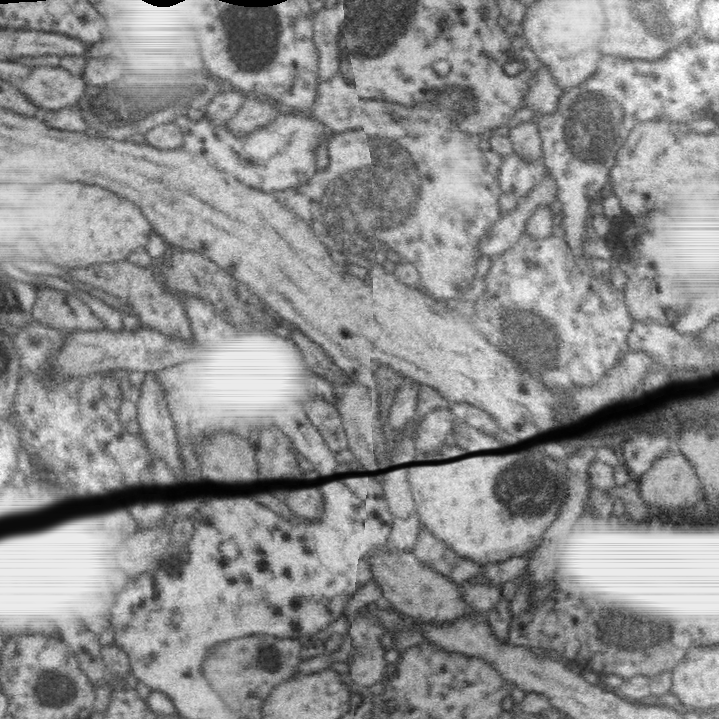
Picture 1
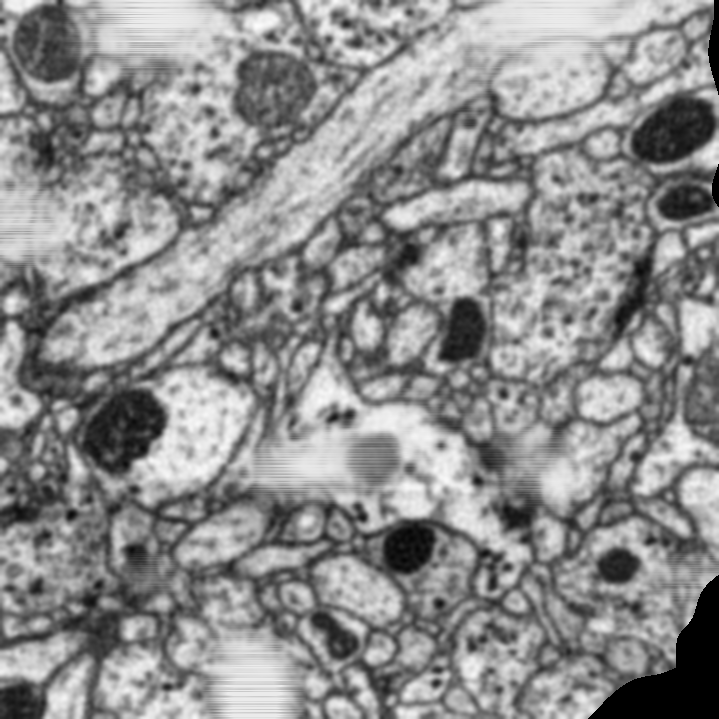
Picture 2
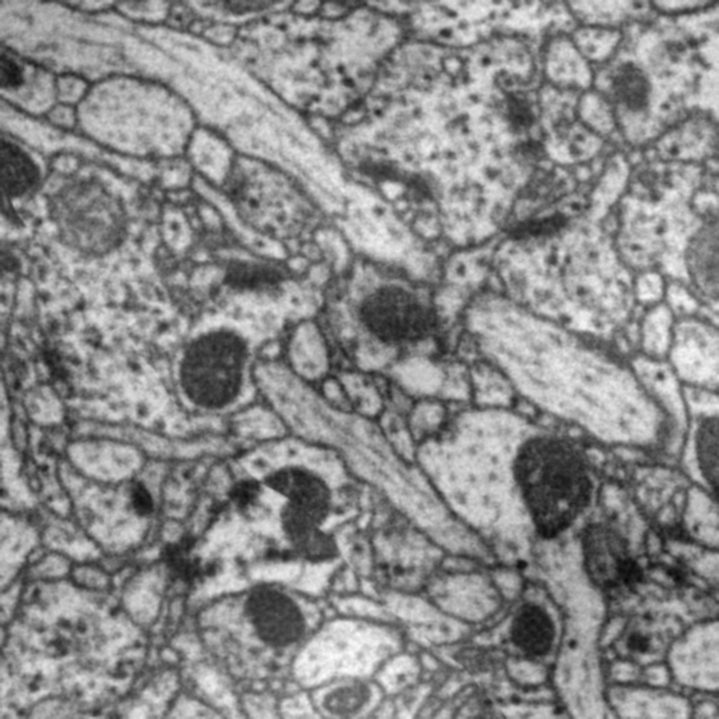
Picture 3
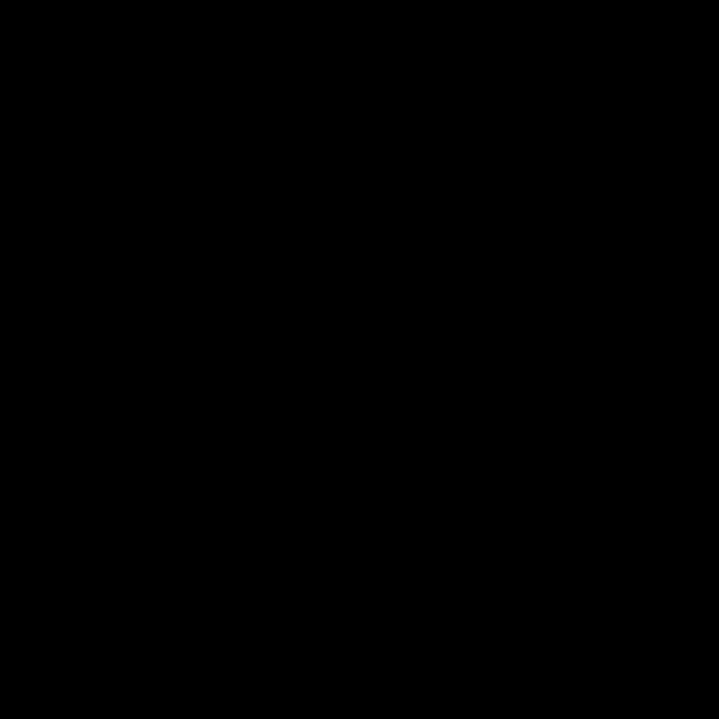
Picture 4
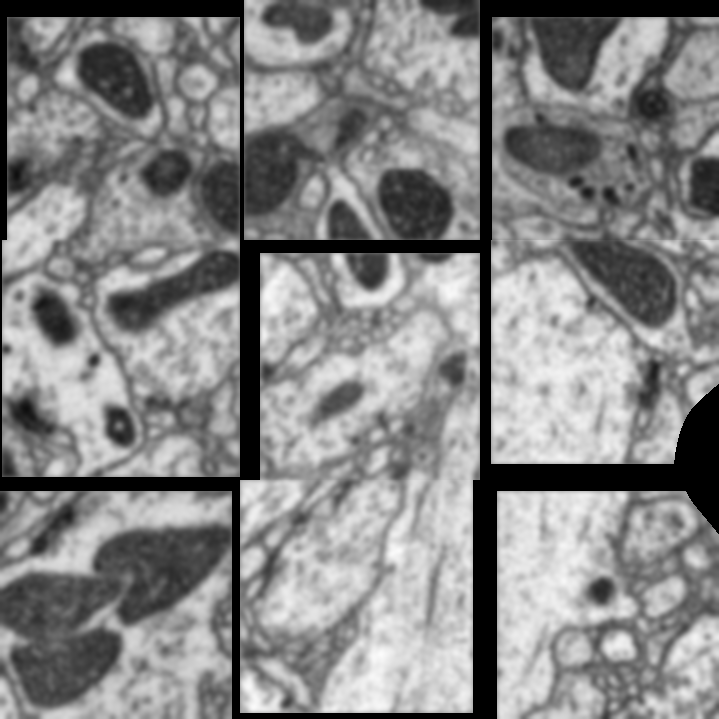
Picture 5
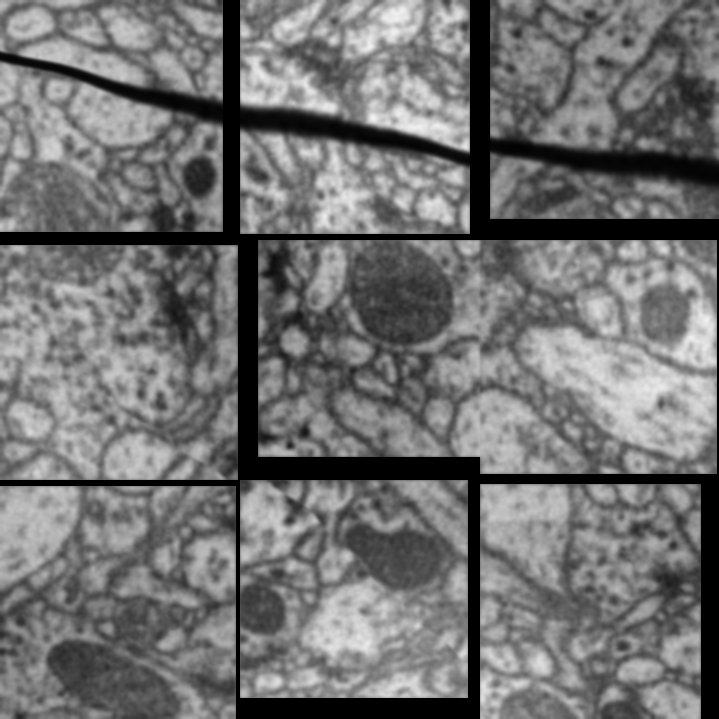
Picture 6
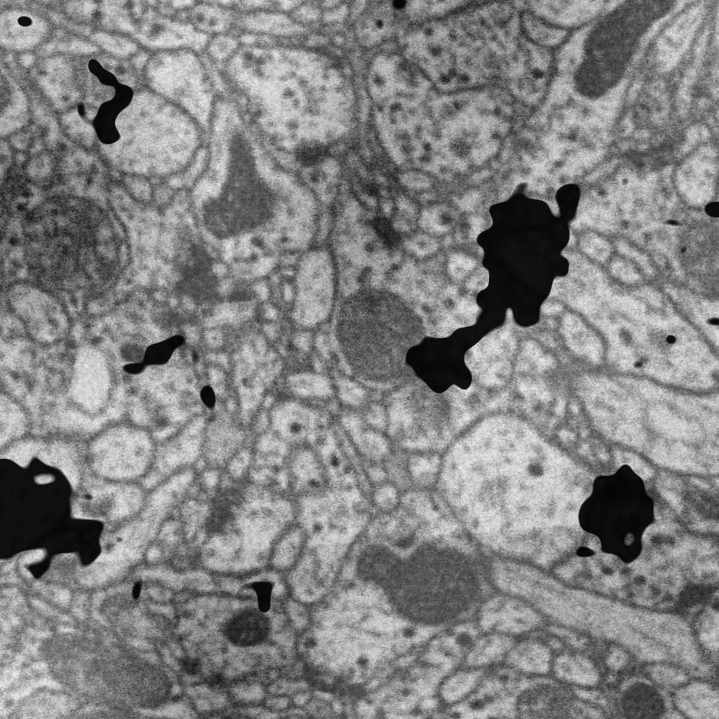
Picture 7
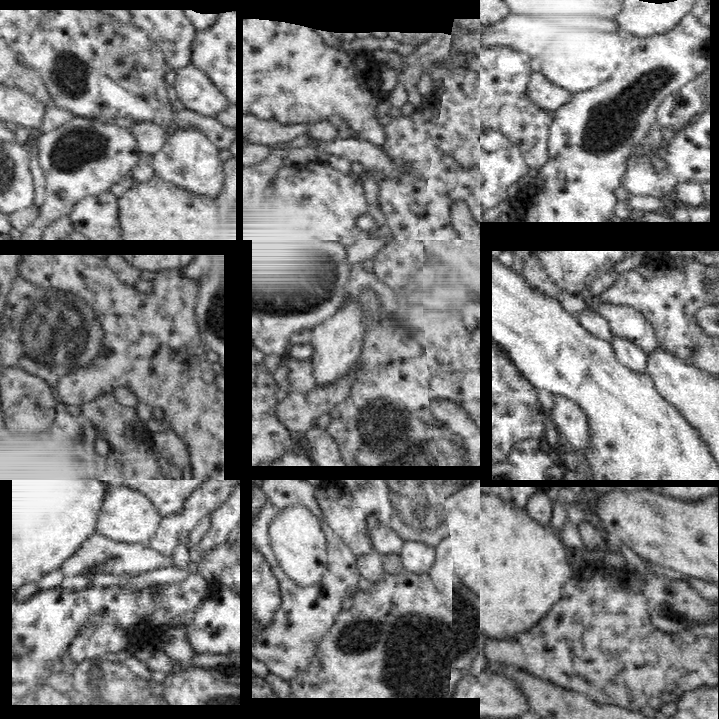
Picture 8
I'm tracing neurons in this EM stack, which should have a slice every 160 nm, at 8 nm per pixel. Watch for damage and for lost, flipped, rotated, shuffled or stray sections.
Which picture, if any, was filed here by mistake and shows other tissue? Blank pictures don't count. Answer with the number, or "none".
5

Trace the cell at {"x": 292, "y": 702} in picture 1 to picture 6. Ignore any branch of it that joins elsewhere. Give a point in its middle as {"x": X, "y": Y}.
{"x": 385, "y": 545}

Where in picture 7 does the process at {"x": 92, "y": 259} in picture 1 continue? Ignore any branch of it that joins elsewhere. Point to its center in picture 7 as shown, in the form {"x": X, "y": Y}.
{"x": 143, "y": 135}

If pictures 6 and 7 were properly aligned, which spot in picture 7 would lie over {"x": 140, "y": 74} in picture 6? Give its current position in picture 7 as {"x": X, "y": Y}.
{"x": 155, "y": 67}

